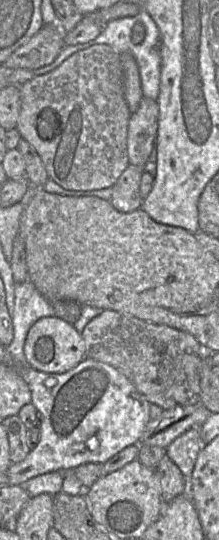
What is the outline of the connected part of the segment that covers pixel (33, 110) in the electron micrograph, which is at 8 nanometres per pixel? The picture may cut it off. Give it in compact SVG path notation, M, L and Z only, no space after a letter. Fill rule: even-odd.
M107 44L93 45L74 53L53 71L35 76L19 88L21 111L17 129L41 157L49 178L67 190L112 187L130 165L127 135L131 113L124 95L120 54Z

